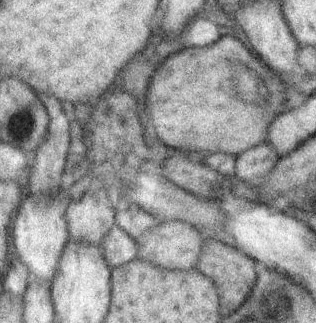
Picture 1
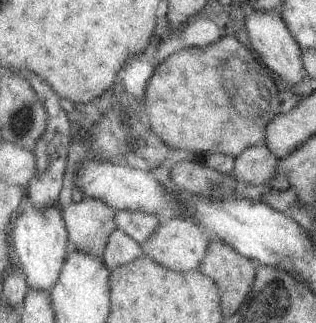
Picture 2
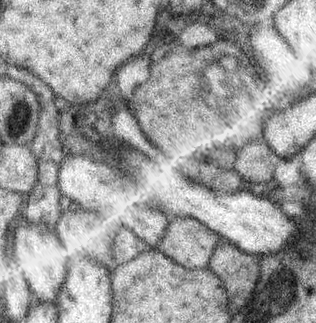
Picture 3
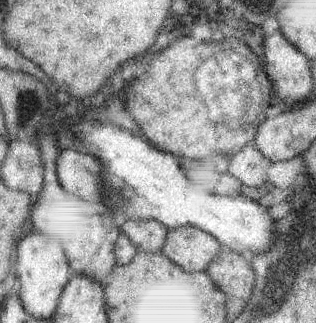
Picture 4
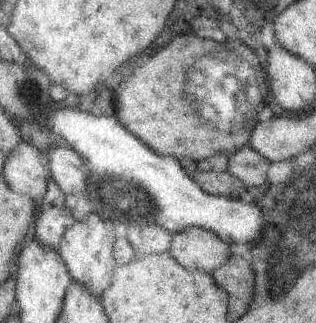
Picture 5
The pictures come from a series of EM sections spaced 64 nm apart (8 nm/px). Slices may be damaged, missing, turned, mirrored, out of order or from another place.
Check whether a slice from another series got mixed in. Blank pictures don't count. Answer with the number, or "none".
none

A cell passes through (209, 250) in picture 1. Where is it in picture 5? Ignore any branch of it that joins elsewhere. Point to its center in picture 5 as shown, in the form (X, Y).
(235, 276)

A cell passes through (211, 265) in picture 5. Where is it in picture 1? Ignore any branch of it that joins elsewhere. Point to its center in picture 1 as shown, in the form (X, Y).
(174, 245)

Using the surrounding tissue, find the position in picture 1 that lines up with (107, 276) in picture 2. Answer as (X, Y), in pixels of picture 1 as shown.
(107, 276)

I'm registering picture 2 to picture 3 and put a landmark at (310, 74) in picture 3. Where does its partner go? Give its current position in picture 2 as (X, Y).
(307, 80)

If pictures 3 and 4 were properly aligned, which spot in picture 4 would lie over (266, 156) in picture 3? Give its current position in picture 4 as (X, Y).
(261, 160)

